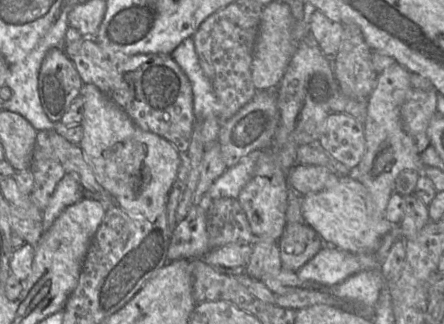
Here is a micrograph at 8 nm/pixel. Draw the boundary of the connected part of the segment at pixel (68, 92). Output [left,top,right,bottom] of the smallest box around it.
[38,48,84,123]

